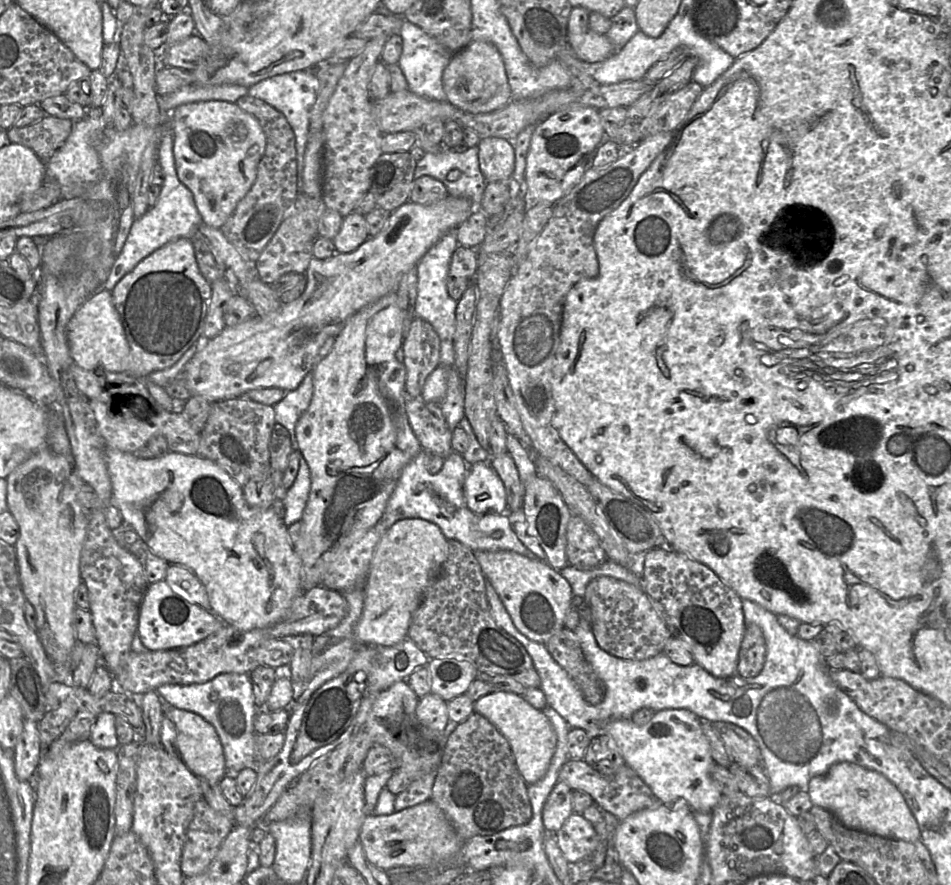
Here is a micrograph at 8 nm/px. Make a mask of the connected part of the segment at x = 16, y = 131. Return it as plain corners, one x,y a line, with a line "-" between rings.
45,115
39,121
22,127
11,127
7,136
12,144
30,148
38,158
47,162
66,142
73,128
69,119

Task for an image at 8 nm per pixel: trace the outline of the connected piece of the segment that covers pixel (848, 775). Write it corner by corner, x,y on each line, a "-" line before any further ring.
839,762
833,764
824,775
811,778
807,791
813,805
833,813
840,823
849,829
907,842
920,840
918,823
903,795
891,781
874,770
850,762

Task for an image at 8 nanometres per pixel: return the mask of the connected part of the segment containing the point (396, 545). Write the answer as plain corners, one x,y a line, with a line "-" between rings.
420,518
397,521
381,537
375,547
364,589
361,617
354,628
355,640
364,646
391,646
407,637
416,609
437,579
448,556
448,540
439,527

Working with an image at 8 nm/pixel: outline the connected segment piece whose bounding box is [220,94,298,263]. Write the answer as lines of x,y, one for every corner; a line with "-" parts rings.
247,94
236,104
259,121
266,135
266,149
254,184
220,230
246,262
255,263
298,196
295,135
286,117
265,101

